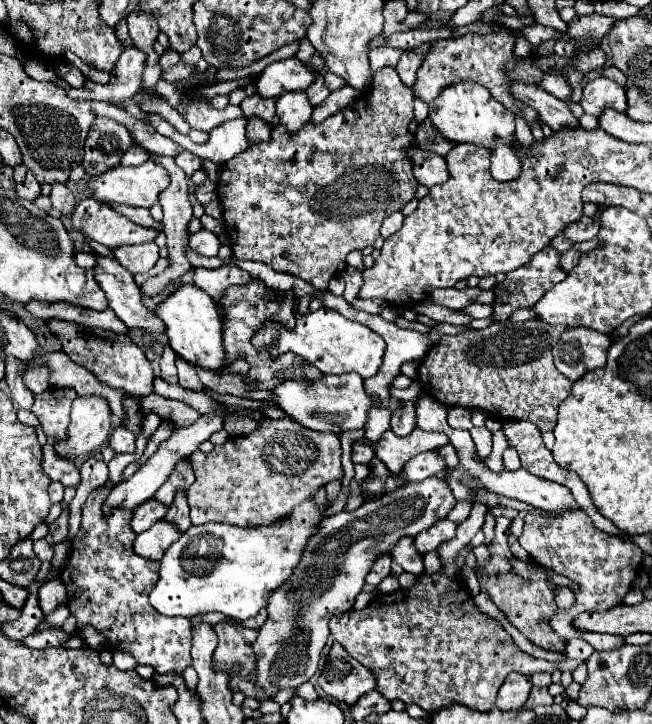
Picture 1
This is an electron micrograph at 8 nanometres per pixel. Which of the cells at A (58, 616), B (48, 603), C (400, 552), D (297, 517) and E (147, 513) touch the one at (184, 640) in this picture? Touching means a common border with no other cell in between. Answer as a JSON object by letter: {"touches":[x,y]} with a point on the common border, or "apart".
{"A":{"touches":[68,608]},"B":{"touches":[64,586]},"C":"apart","D":{"touches":[154,607]},"E":{"touches":[130,524]}}

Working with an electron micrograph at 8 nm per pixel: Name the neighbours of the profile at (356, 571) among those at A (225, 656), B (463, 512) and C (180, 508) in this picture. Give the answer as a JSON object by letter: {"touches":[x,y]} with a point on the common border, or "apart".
{"A":{"touches":[255,663]},"B":{"touches":[450,510]},"C":"apart"}

